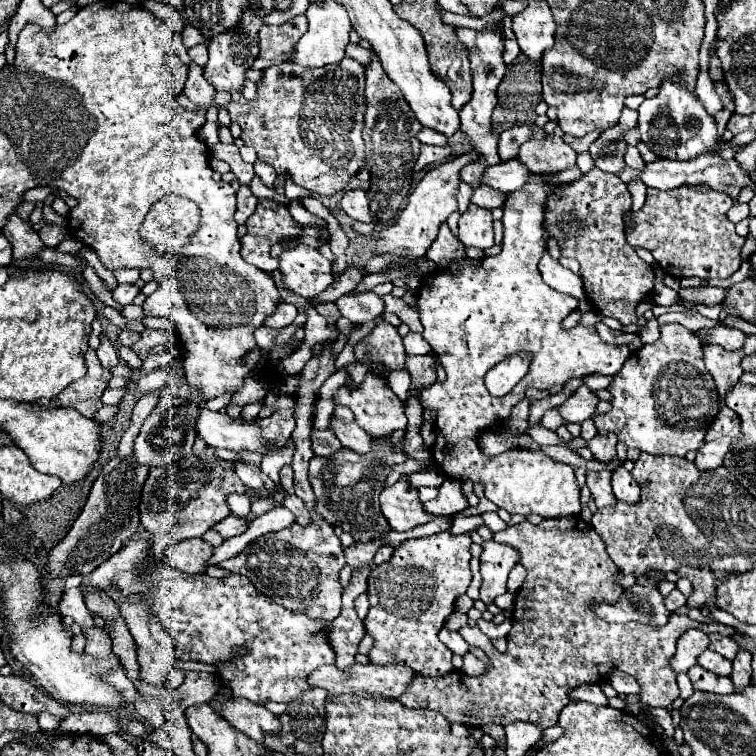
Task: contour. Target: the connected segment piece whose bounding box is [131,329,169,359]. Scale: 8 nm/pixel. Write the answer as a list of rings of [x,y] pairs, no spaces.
[[[145,329],[141,333],[141,339],[131,345],[131,351],[135,351],[141,359],[145,359],[147,353],[155,345],[161,345],[161,343],[167,343],[167,341],[169,341],[169,333],[167,331],[161,331],[161,329]]]

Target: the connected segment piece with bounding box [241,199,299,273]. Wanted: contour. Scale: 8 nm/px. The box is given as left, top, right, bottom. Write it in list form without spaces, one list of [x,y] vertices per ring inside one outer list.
[[[261,199],[255,213],[245,221],[245,225],[247,233],[241,239],[243,259],[259,267],[261,271],[275,271],[279,263],[269,255],[271,247],[283,237],[297,235],[299,223],[295,223],[283,203],[277,203],[273,199]]]

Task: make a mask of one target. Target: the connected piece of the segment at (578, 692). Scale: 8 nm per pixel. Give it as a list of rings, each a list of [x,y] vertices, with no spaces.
[[[583,683],[583,687],[577,687],[575,691],[569,691],[571,701],[591,701],[595,705],[607,705],[607,697],[601,691],[601,683]]]

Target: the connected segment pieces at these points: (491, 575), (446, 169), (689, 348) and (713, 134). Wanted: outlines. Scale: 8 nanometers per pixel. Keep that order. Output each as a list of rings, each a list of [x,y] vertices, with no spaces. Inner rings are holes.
[[[483,541],[483,553],[481,553],[481,601],[485,605],[493,603],[495,597],[503,595],[507,591],[507,575],[517,563],[517,551],[509,545],[495,543],[495,541]]]
[[[469,151],[463,153],[443,165],[437,165],[433,169],[429,169],[423,179],[417,183],[415,191],[409,195],[409,203],[407,207],[401,211],[399,219],[395,225],[387,225],[383,227],[381,235],[379,235],[379,243],[377,243],[377,255],[383,253],[395,253],[397,259],[395,261],[411,261],[417,259],[421,255],[425,255],[425,251],[429,249],[429,245],[433,243],[433,239],[437,237],[437,229],[439,225],[453,213],[457,211],[457,189],[459,189],[459,171],[467,165],[473,163],[479,157],[477,151]]]
[[[679,323],[659,329],[661,339],[631,353],[607,387],[613,395],[613,409],[593,421],[601,435],[615,433],[631,449],[685,457],[687,451],[697,451],[703,445],[707,429],[719,413],[719,393],[703,363],[699,335]]]
[[[675,73],[663,79],[657,87],[659,93],[653,99],[645,99],[639,105],[639,133],[641,141],[651,147],[661,159],[695,159],[707,151],[727,151],[737,145],[743,145],[743,139],[733,137],[733,141],[725,141],[717,133],[717,123],[703,109],[695,91],[687,89],[683,83],[683,75]]]

